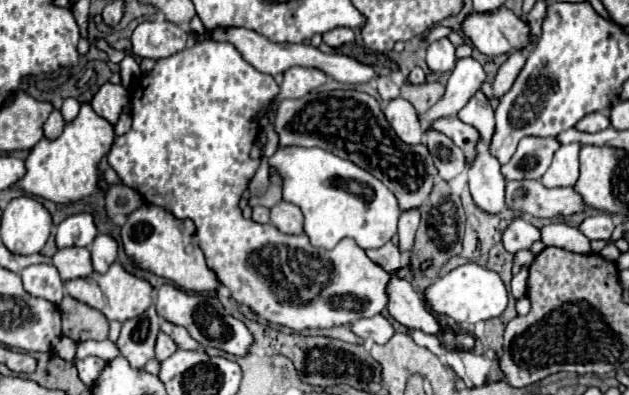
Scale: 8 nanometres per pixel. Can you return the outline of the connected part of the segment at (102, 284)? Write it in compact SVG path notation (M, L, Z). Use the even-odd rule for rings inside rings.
M113 262L105 274L93 272L87 278L77 278L77 280L65 282L65 290L71 298L99 310L107 320L119 320L119 322L125 322L125 320L131 320L131 318L143 314L153 302L151 284L147 280L141 280L141 278L125 272L119 262Z

